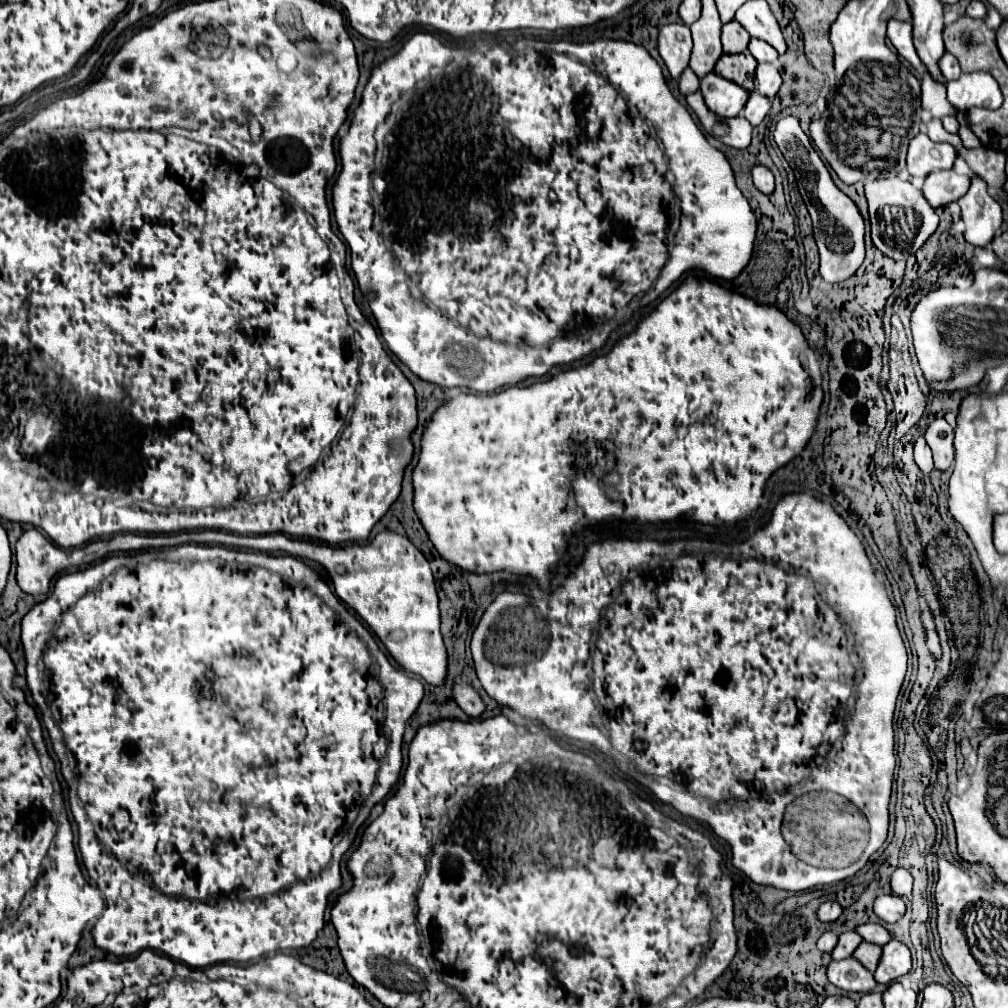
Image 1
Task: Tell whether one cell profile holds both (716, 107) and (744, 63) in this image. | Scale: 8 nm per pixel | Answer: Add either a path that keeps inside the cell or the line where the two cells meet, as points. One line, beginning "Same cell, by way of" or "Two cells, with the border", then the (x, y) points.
Two cells, with the border (714, 72), (721, 75), (725, 80), (733, 81), (733, 84), (739, 85), (749, 94)

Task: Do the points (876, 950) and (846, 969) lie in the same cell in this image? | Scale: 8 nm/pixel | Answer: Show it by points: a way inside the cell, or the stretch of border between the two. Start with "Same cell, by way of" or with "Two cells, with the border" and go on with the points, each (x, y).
Two cells, with the border (853, 956), (857, 960), (860, 960), (862, 962), (862, 965), (864, 965), (864, 967), (866, 967), (868, 971), (871, 971), (874, 974)

